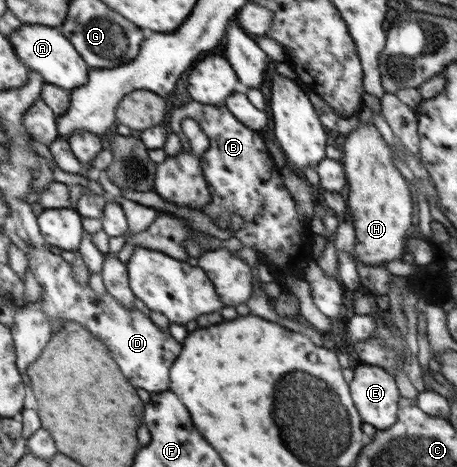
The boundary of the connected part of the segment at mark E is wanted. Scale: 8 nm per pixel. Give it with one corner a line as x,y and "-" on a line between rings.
367,364
355,367
350,393
364,423
385,430
397,422
402,396
394,376
384,368

